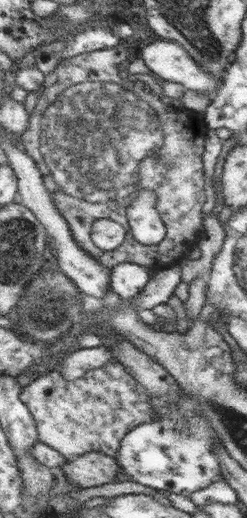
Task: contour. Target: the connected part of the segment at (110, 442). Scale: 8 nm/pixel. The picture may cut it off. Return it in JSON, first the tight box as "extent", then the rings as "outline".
{"extent":[19,358,156,459],"outline":[[[116,358],[72,380],[64,379],[62,371],[53,365],[24,387],[19,398],[34,417],[37,441],[52,447],[66,459],[93,451],[115,457],[128,432],[156,418],[151,398],[146,393],[137,393],[136,384],[134,376]]]}

